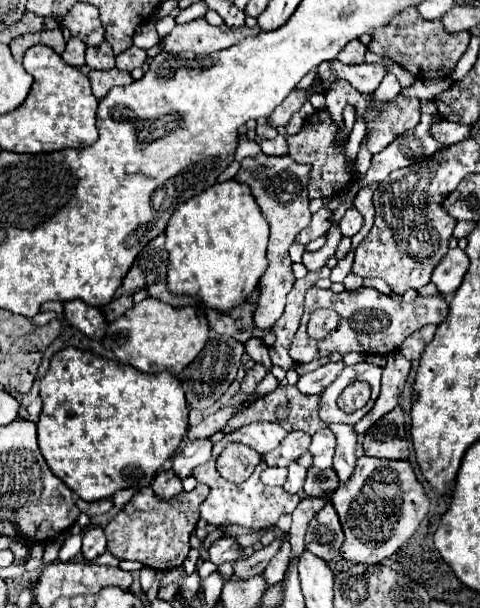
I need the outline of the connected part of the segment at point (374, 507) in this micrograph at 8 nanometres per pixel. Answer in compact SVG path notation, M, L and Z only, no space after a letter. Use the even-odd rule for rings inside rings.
M362 456L346 484L330 498L344 530L342 558L354 564L380 564L390 558L416 532L428 512L428 498L406 460L380 460Z

